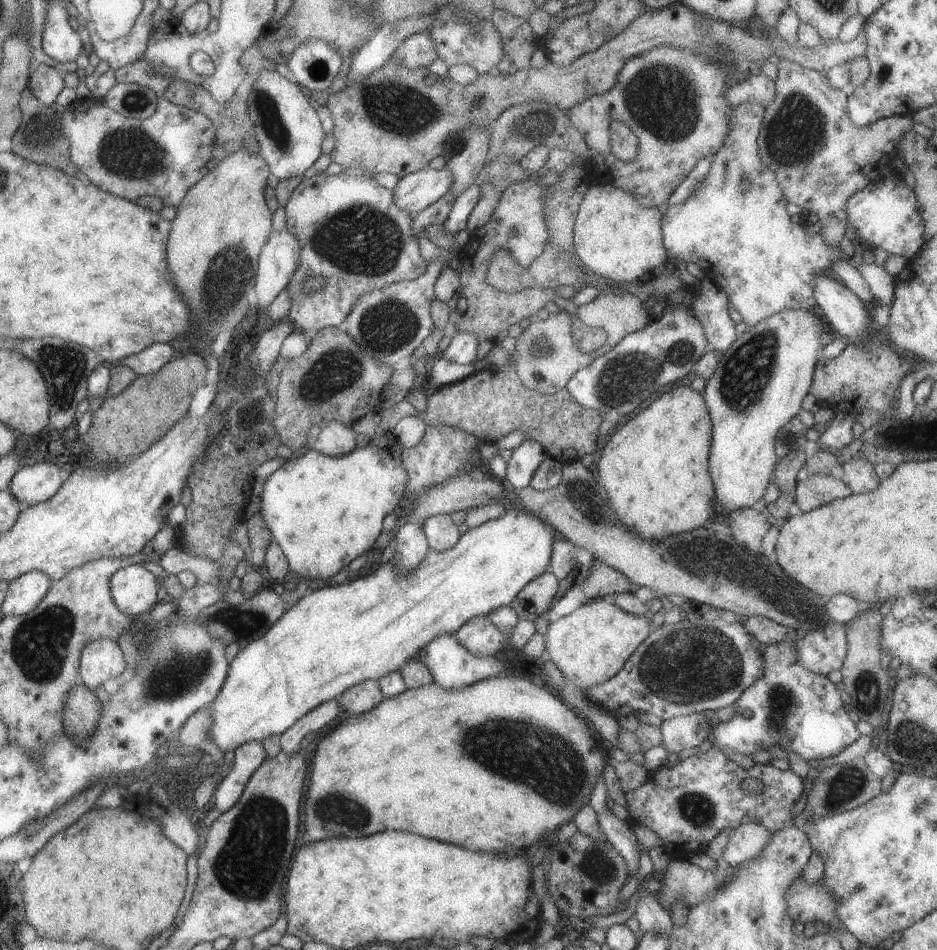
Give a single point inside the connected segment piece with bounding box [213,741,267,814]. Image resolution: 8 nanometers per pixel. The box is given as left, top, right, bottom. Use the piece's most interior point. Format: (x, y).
(247, 758)

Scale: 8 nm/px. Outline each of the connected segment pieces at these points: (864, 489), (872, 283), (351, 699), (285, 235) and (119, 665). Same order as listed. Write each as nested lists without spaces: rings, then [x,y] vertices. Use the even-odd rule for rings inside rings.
[[[851,460],[839,464],[843,477],[837,476],[854,494],[874,492],[880,485],[880,479],[874,472],[874,466],[863,460]]]
[[[859,264],[855,267],[861,277],[867,282],[872,299],[878,306],[889,309],[894,294],[894,278],[884,268],[873,264]]]
[[[365,680],[346,689],[340,696],[340,707],[343,715],[361,715],[380,704],[384,697],[377,681]]]
[[[286,229],[270,233],[259,252],[254,275],[255,294],[261,308],[268,308],[275,296],[287,287],[299,265],[299,258],[299,244]]]
[[[101,638],[90,641],[80,655],[78,677],[91,690],[107,680],[119,677],[126,669],[123,654],[115,641]]]

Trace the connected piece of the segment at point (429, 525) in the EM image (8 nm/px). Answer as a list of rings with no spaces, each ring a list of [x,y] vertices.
[[[447,514],[427,518],[421,528],[426,537],[428,549],[441,553],[453,548],[460,536],[456,527]]]

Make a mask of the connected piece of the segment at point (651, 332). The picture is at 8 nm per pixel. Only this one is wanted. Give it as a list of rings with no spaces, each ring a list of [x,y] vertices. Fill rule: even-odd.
[[[678,305],[676,310],[665,312],[663,316],[649,322],[643,329],[631,332],[621,338],[606,354],[595,356],[594,360],[578,372],[575,372],[565,386],[569,395],[587,409],[606,413],[617,410],[620,416],[629,414],[651,394],[659,392],[666,384],[671,384],[692,373],[693,364],[705,353],[706,341],[697,320],[685,306]]]

